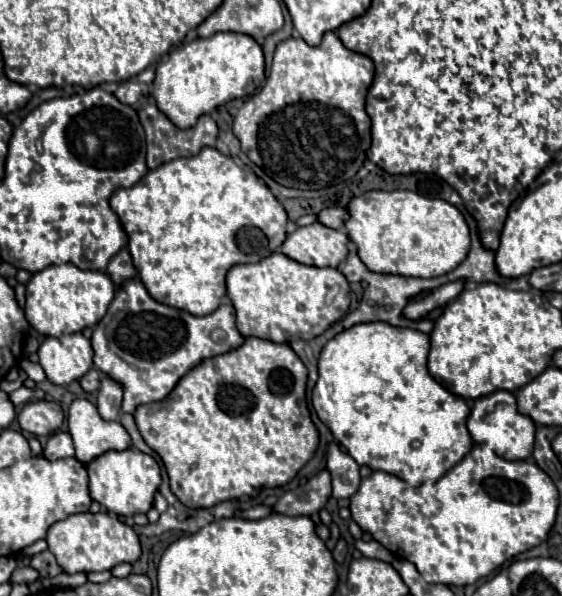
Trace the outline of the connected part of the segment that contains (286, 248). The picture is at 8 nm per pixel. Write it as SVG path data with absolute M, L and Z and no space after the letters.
M317 221L307 227L297 227L287 235L281 251L303 265L337 267L349 253L347 243L349 237L343 231L329 229Z

